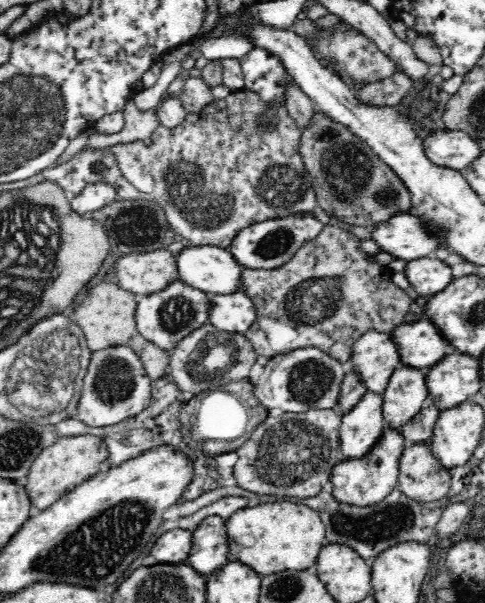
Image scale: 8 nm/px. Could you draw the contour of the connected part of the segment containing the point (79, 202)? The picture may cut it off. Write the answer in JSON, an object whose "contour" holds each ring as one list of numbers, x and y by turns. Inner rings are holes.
{"contour":[[93,183,76,195,70,202,70,208,79,218,85,218,87,213,99,211,114,201,116,201,116,193,112,187,104,183]]}

